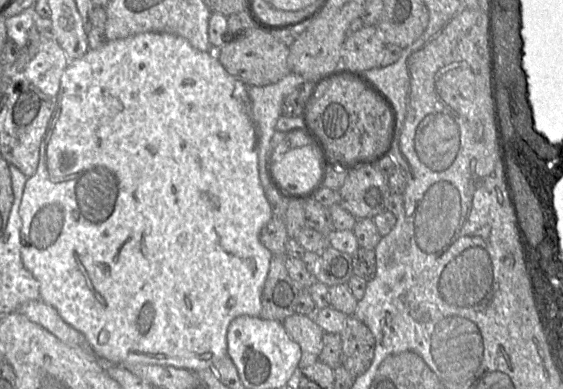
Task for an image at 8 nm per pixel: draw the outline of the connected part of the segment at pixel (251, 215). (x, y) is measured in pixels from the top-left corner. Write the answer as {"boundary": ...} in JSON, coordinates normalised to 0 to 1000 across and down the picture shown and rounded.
{"boundary":[[[282,82],[249,85],[233,95],[192,105],[176,126],[158,126],[144,149],[123,154],[108,203],[98,283],[87,314],[83,339],[71,373],[69,422],[64,445],[48,460],[34,548],[39,563],[37,663],[44,689],[71,728],[71,769],[96,789],[107,812],[153,866],[171,915],[192,931],[188,943],[231,933],[279,936],[353,954],[378,946],[378,933],[403,913],[403,851],[410,825],[425,812],[462,812],[464,756],[476,704],[483,650],[464,625],[462,596],[483,563],[480,524],[471,504],[460,460],[458,401],[462,383],[462,334],[449,296],[440,247],[440,224],[409,193],[393,167],[377,123],[371,131],[346,126],[329,98],[316,90]]]}

